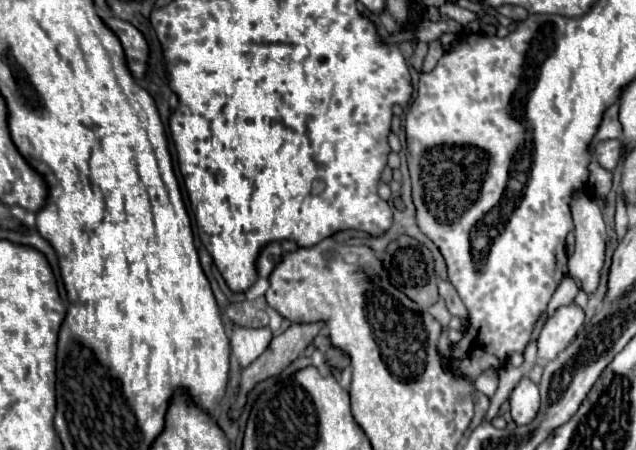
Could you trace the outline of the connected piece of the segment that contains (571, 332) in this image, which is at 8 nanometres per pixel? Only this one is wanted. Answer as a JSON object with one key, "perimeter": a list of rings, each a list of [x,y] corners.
{"perimeter":[[[571,302],[567,306],[559,306],[553,316],[547,318],[539,338],[537,338],[537,356],[543,362],[553,360],[559,352],[563,352],[569,342],[575,338],[577,330],[583,326],[585,314],[583,310]]]}

